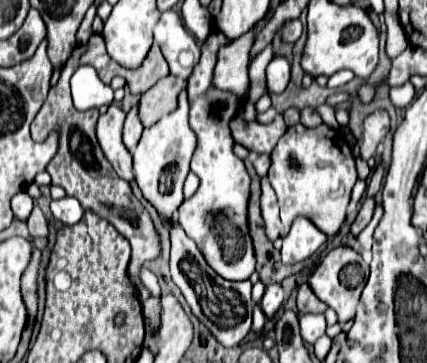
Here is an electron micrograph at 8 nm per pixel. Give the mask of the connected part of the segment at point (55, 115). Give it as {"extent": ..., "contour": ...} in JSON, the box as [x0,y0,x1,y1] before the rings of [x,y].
{"extent":[32,59,160,273],"contour":[[[76,59],[66,61],[58,83],[50,89],[42,109],[38,111],[38,115],[32,123],[32,139],[44,141],[50,135],[50,131],[54,131],[54,129],[58,131],[58,151],[56,151],[56,157],[46,167],[46,171],[52,177],[52,183],[64,187],[66,195],[76,197],[84,209],[92,209],[96,215],[100,215],[102,219],[112,223],[116,227],[116,231],[122,233],[130,241],[132,261],[130,261],[128,271],[136,273],[136,269],[140,269],[144,265],[144,259],[154,259],[160,255],[160,241],[158,241],[150,215],[140,205],[140,201],[132,195],[128,181],[116,177],[116,171],[112,169],[112,165],[108,163],[108,159],[104,157],[104,153],[96,141],[94,127],[96,127],[96,119],[98,119],[98,109],[78,111],[72,105],[68,81],[72,77],[74,61]]]}

